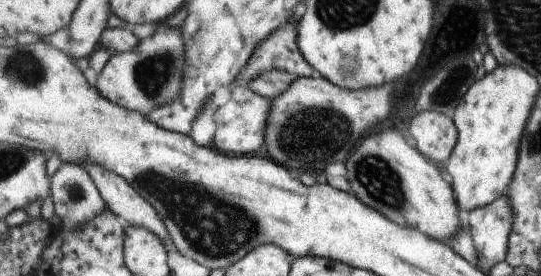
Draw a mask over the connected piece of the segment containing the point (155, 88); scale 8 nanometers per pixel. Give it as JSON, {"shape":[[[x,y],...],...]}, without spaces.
{"shape":[[[159,22],[155,34],[143,39],[135,50],[113,52],[98,75],[97,90],[112,103],[149,116],[156,108],[171,104],[183,92],[187,66],[185,37],[182,27]]]}

